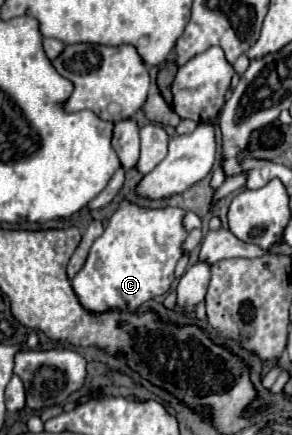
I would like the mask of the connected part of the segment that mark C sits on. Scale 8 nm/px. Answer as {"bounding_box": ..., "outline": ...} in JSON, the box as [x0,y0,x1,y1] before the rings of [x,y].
{"bounding_box":[72,202,188,314],"outline":[[[122,202],[120,208],[112,214],[104,234],[92,244],[82,270],[72,280],[72,288],[82,308],[86,308],[92,314],[104,314],[108,310],[136,312],[142,304],[146,304],[154,296],[166,294],[174,282],[174,268],[176,268],[176,262],[182,258],[182,242],[188,234],[182,226],[184,214],[186,212],[182,208],[170,208],[170,206],[168,208],[140,208],[136,204]]]}

